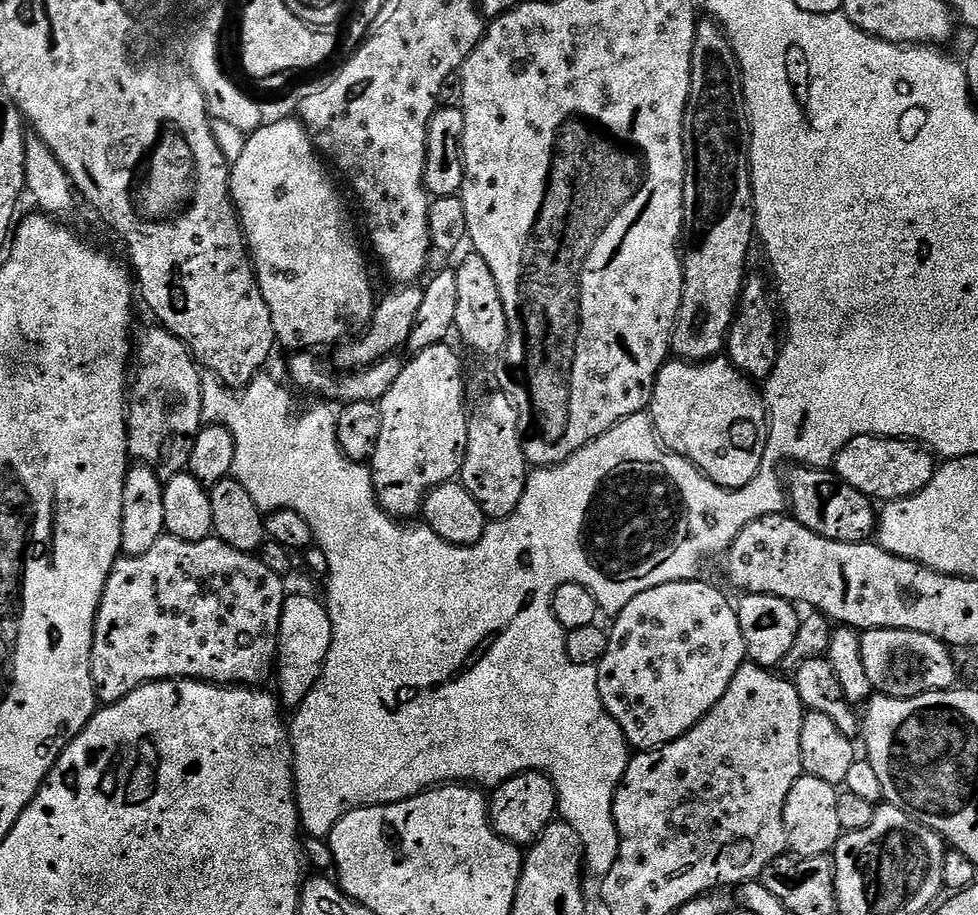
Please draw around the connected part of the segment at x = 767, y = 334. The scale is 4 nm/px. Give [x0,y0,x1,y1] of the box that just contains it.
[726,275,782,382]

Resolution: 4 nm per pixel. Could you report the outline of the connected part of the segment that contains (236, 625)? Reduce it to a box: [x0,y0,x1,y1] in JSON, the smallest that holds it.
[92,534,286,706]

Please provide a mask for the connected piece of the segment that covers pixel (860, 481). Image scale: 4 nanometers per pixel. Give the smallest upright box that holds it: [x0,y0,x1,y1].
[834,436,938,502]

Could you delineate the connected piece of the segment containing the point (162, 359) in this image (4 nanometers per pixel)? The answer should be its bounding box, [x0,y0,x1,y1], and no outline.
[128,326,204,480]

